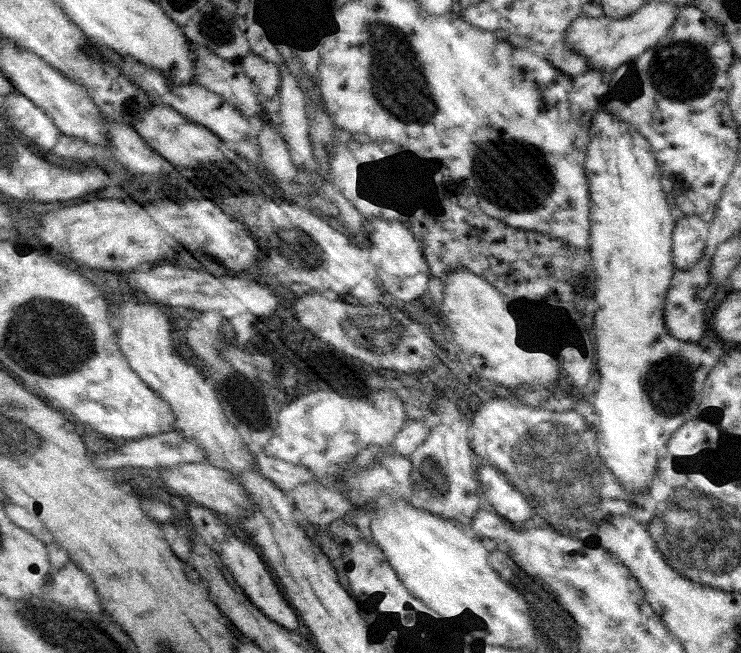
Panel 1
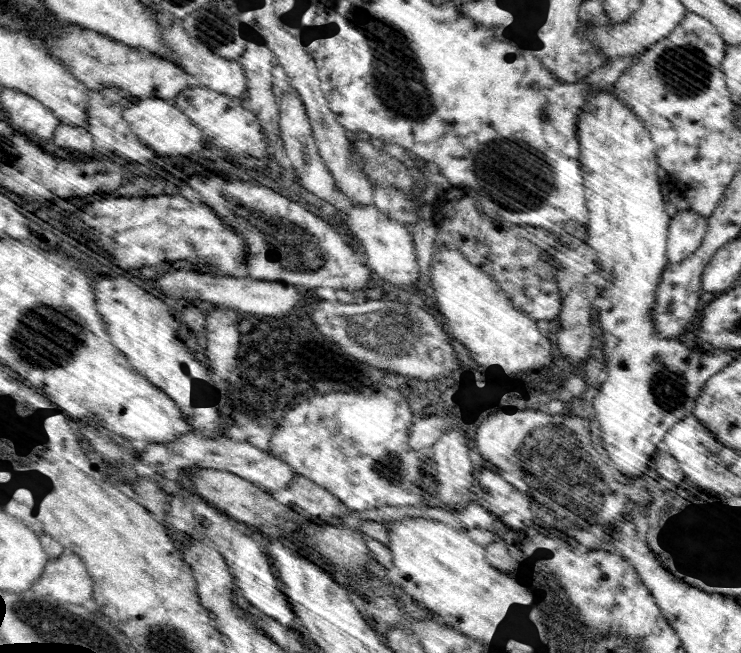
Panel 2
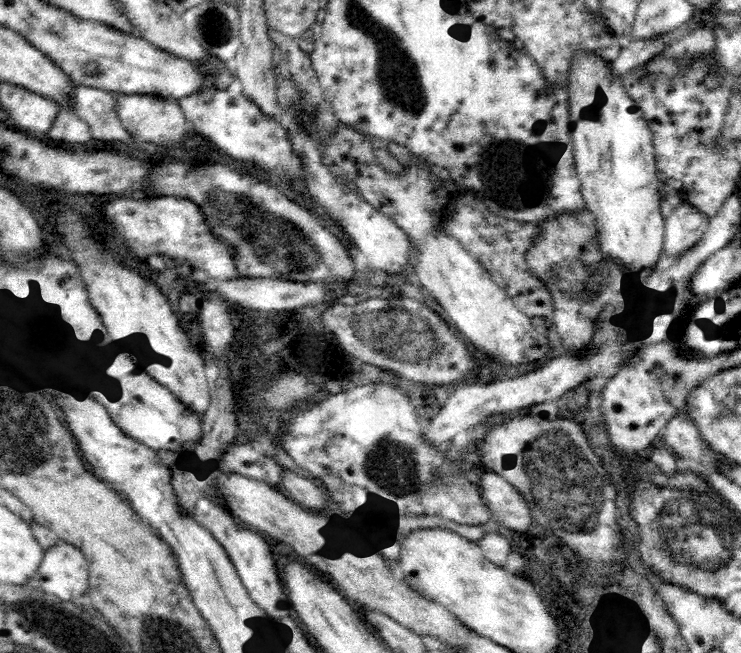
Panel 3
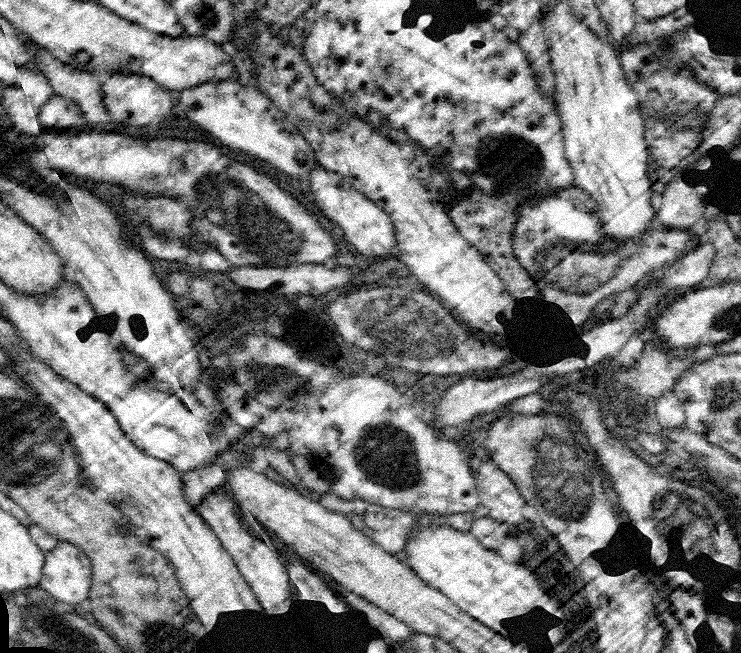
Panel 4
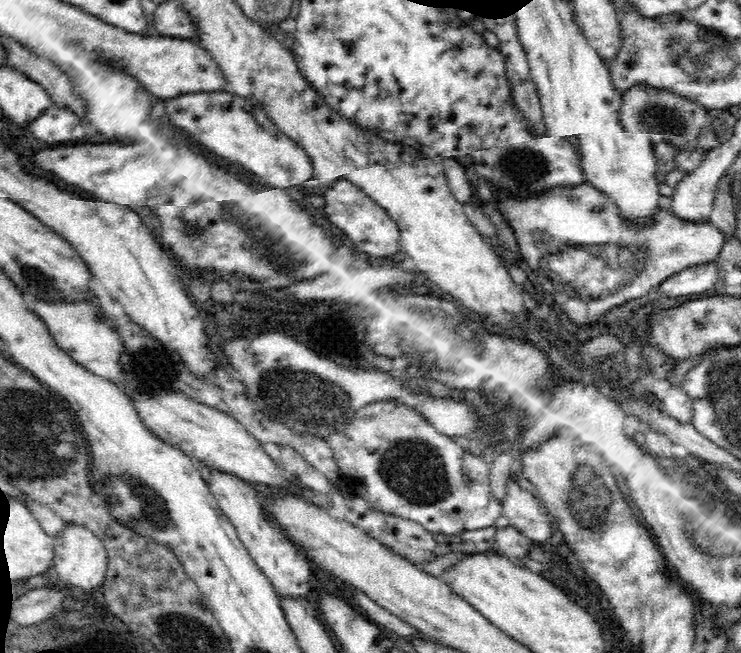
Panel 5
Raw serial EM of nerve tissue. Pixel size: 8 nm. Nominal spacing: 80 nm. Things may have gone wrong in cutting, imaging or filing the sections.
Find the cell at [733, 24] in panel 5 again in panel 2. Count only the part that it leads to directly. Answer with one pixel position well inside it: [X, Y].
[740, 64]

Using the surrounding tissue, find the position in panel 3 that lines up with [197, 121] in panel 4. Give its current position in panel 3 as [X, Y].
[203, 132]

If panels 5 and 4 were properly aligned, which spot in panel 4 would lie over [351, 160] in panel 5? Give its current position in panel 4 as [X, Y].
[366, 153]

